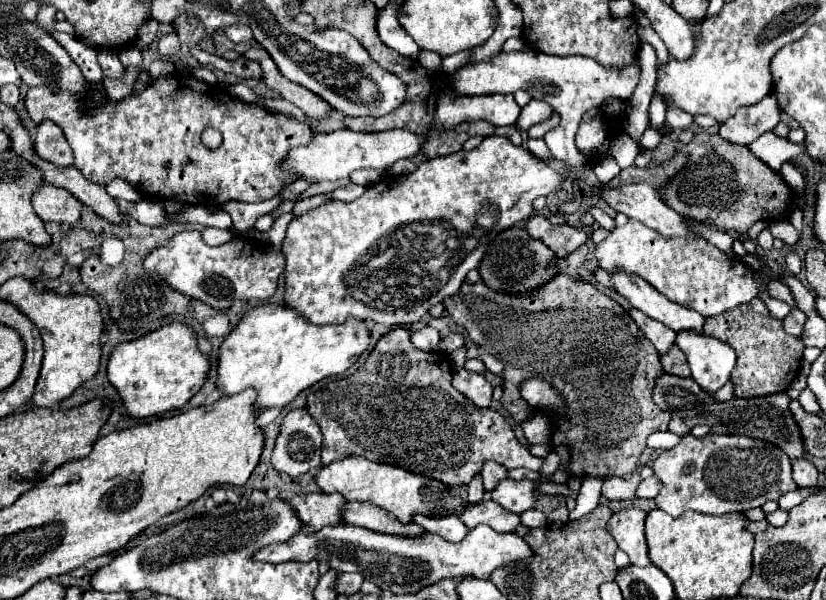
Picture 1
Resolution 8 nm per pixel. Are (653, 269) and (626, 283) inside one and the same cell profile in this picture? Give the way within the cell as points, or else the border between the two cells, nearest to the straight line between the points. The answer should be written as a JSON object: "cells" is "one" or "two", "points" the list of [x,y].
{"cells":"two","points":[[609,273],[614,269],[623,268],[628,273],[636,274],[643,278],[643,280],[646,280],[655,290],[664,294],[671,302],[691,309]]}

